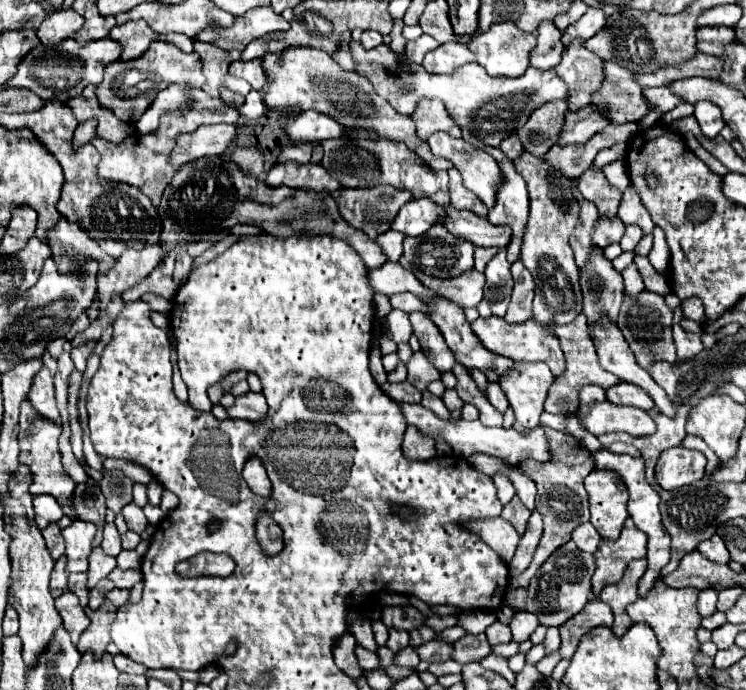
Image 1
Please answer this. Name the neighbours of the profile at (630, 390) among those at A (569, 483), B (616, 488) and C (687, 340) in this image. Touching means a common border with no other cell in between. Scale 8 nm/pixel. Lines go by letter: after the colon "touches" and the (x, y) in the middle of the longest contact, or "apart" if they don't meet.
A: apart
B: apart
C: apart

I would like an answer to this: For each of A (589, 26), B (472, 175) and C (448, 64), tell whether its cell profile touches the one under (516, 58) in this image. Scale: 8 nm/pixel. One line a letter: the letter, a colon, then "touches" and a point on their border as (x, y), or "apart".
A: apart
B: apart
C: touches (471, 51)

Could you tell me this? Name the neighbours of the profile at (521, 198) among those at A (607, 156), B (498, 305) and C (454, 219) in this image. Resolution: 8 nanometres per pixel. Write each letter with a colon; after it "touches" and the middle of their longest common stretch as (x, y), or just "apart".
A: apart
B: touches (506, 257)
C: touches (502, 224)

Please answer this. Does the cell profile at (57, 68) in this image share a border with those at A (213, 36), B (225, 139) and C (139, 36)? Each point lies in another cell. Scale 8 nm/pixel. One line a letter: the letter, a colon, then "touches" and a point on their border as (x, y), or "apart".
A: apart
B: apart
C: touches (119, 43)

